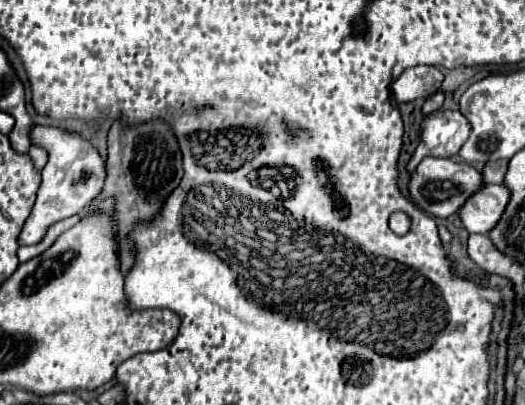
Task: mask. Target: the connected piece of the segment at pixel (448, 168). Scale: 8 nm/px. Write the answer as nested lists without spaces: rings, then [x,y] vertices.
[[[424,157],[410,177],[412,201],[426,213],[440,219],[454,215],[460,209],[460,205],[464,205],[464,201],[468,201],[468,197],[472,197],[472,193],[478,193],[482,187],[484,179],[480,171],[476,171],[468,163],[454,163],[442,157]]]

